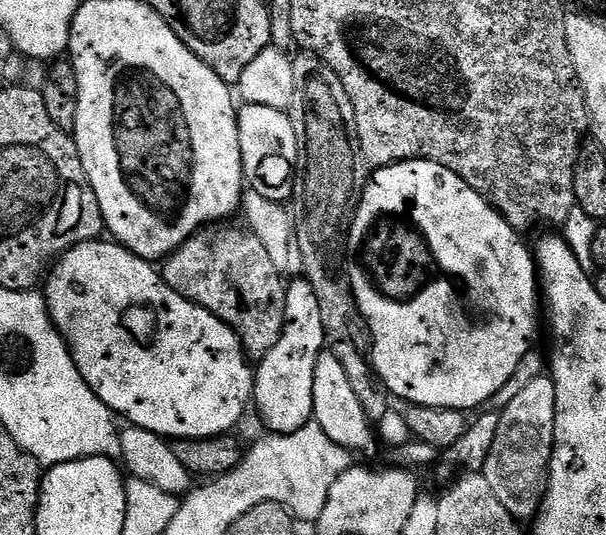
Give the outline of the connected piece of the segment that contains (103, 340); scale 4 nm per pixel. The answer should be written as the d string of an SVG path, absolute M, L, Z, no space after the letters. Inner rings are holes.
M95 241L92 243L81 243L71 247L62 258L51 266L48 278L45 280L44 298L46 307L50 311L50 320L54 322L58 332L62 335L62 340L70 348L70 356L76 361L84 381L104 401L104 405L114 412L115 416L122 415L127 420L127 424L148 429L152 433L165 437L167 440L176 439L216 439L219 435L233 432L234 426L242 419L246 407L251 406L254 397L254 381L256 372L249 367L248 356L242 349L242 343L238 340L238 334L230 328L220 317L216 317L208 309L180 297L176 289L172 289L160 274L159 268L153 262L141 259L139 255L133 255L127 247L122 247L113 241Z

